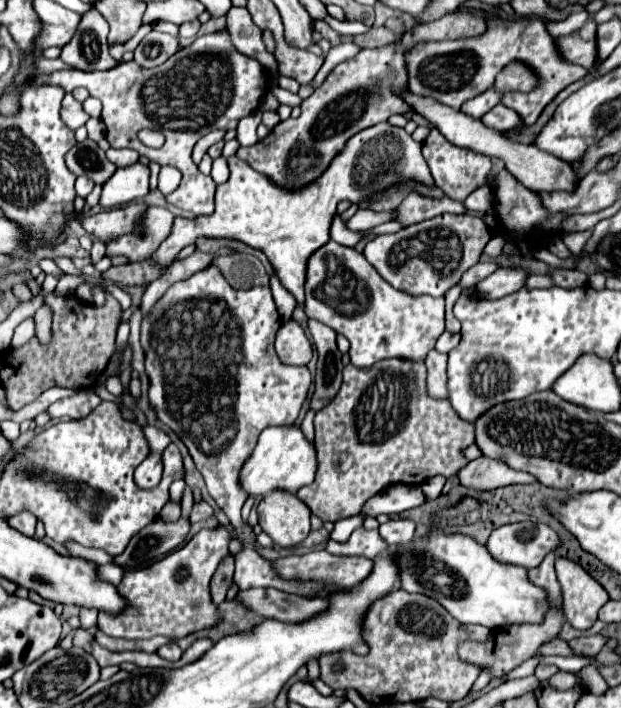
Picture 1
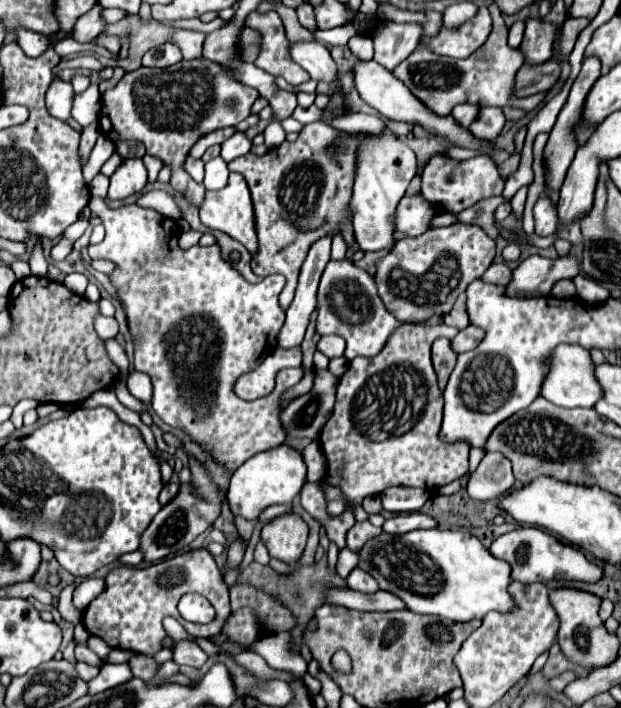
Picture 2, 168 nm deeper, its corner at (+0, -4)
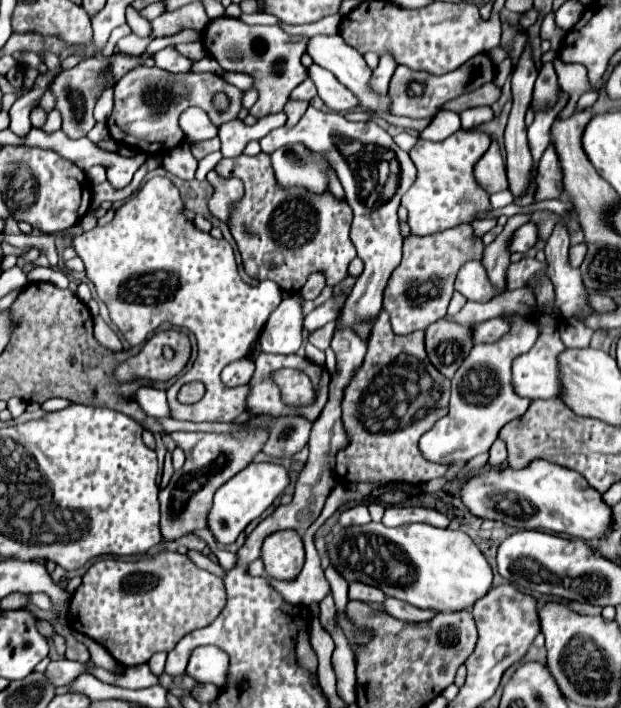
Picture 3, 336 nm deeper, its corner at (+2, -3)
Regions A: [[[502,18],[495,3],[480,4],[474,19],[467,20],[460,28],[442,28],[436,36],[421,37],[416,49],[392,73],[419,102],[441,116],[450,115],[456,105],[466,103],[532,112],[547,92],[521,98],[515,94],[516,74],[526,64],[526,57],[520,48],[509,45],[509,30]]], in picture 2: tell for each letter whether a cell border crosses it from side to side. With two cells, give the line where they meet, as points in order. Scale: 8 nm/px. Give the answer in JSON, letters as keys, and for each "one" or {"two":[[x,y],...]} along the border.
{"A":{"two":[[488,5],[490,30],[482,44],[467,57],[456,58],[434,53],[422,41]]}}

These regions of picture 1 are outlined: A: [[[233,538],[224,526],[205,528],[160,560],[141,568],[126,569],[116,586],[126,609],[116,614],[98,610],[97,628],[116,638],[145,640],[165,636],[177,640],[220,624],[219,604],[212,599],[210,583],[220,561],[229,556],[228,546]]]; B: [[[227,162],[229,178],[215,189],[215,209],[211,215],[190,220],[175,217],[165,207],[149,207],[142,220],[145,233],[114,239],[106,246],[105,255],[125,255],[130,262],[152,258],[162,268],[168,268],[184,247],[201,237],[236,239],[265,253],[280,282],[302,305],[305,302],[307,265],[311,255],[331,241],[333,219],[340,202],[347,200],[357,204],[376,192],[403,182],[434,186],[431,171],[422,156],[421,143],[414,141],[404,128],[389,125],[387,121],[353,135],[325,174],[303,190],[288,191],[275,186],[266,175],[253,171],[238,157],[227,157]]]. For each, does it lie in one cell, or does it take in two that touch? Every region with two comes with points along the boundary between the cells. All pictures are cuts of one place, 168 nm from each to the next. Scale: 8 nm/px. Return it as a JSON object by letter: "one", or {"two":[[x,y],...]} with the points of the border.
{"A":"one","B":{"two":[[175,217],[170,233],[150,255],[151,257]]}}

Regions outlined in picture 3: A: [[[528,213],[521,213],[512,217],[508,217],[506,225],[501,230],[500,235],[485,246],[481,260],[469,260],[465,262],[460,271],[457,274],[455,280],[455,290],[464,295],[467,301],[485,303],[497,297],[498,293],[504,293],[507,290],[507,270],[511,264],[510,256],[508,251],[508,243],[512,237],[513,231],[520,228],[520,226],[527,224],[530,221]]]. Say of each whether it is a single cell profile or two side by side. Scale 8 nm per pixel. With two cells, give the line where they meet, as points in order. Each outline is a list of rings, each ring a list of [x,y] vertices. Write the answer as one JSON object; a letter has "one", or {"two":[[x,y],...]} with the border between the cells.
{"A":{"two":[[479,260],[486,271],[487,278],[498,292]]}}

